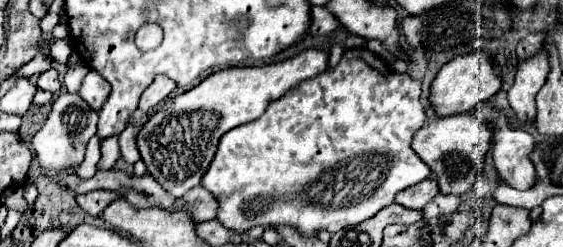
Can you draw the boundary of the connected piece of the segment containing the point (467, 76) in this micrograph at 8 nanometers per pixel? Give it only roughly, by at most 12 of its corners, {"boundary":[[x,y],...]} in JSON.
{"boundary":[[485,53],[457,55],[431,85],[439,117],[467,113],[501,89]]}

